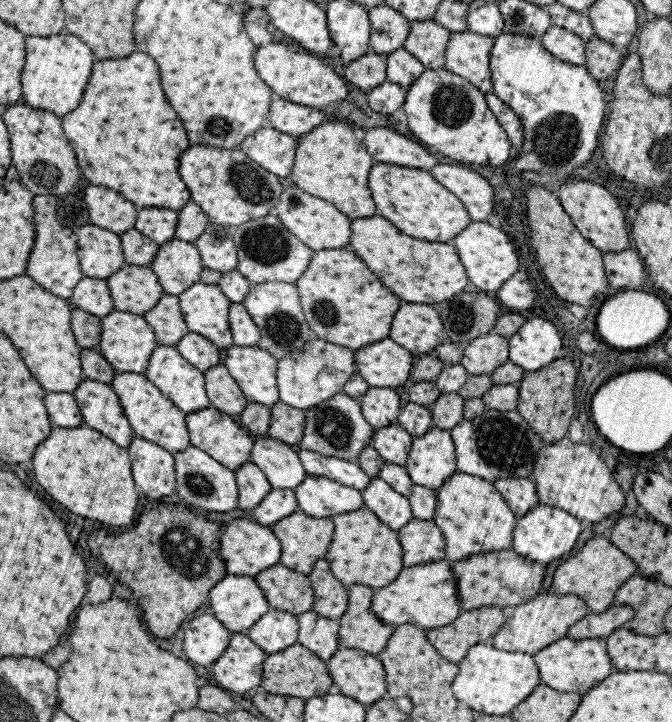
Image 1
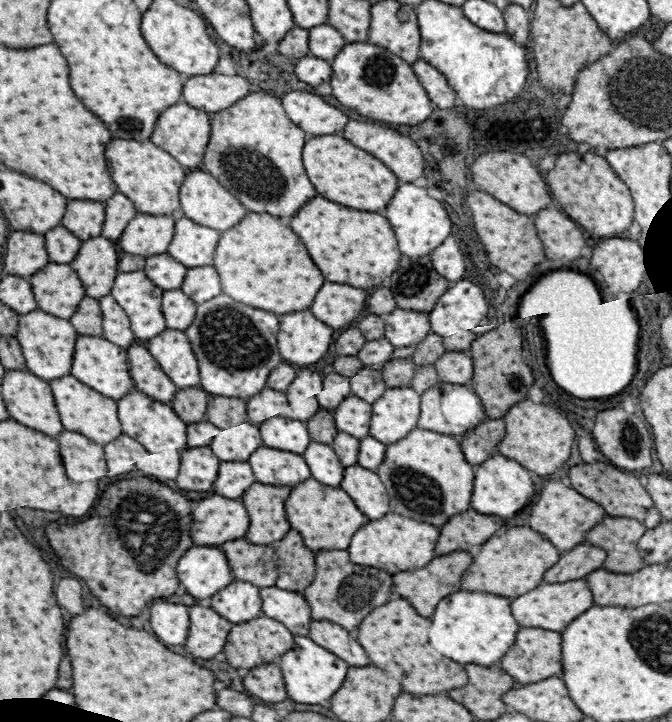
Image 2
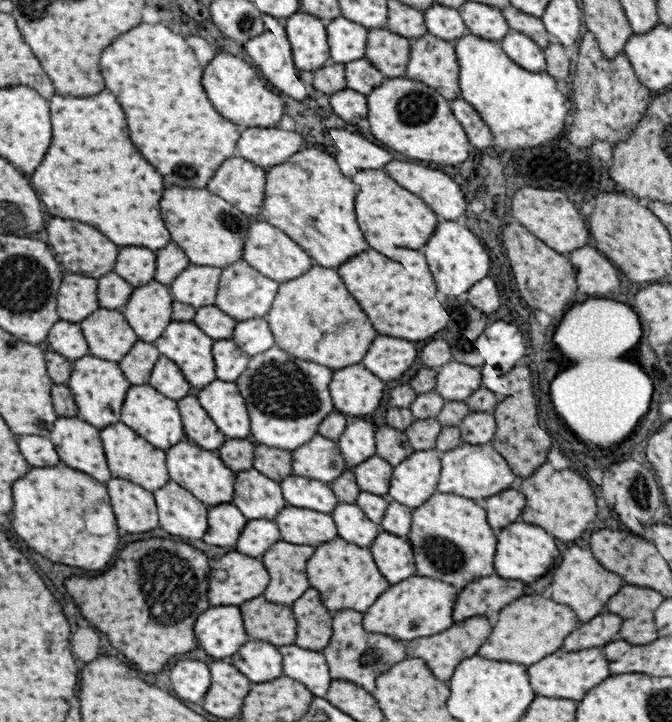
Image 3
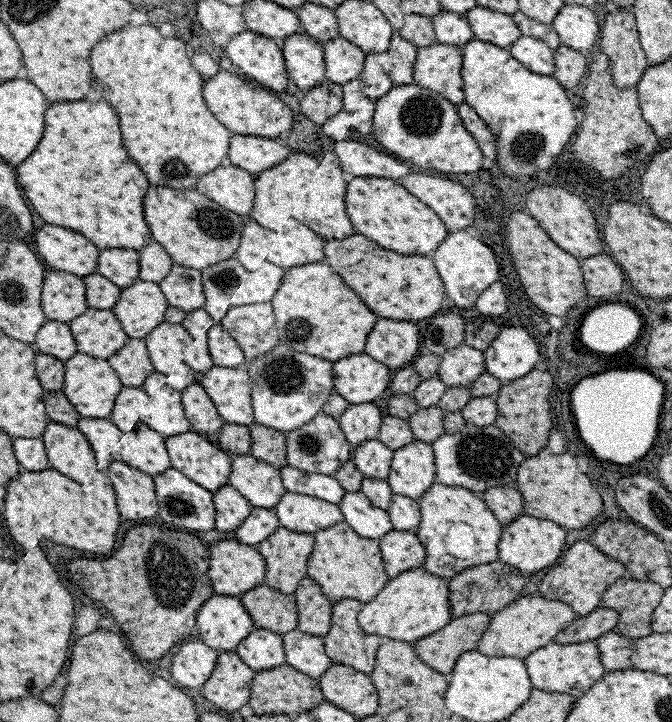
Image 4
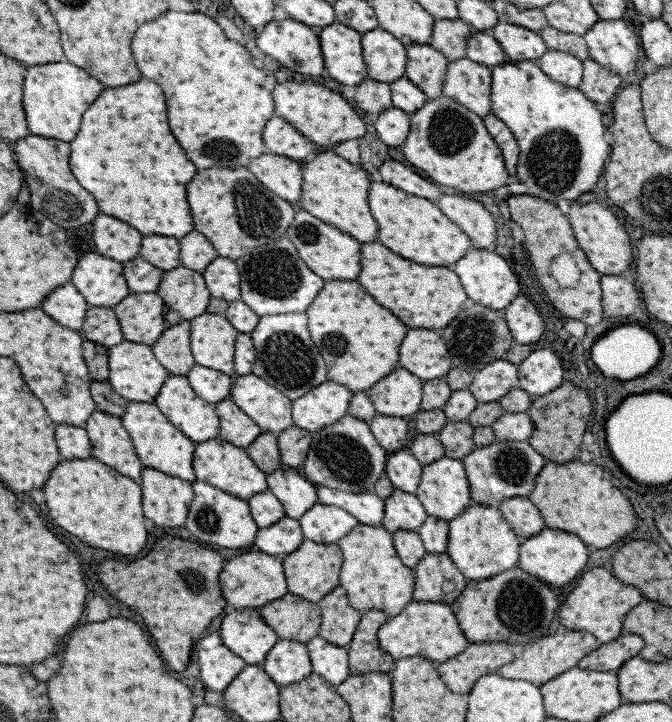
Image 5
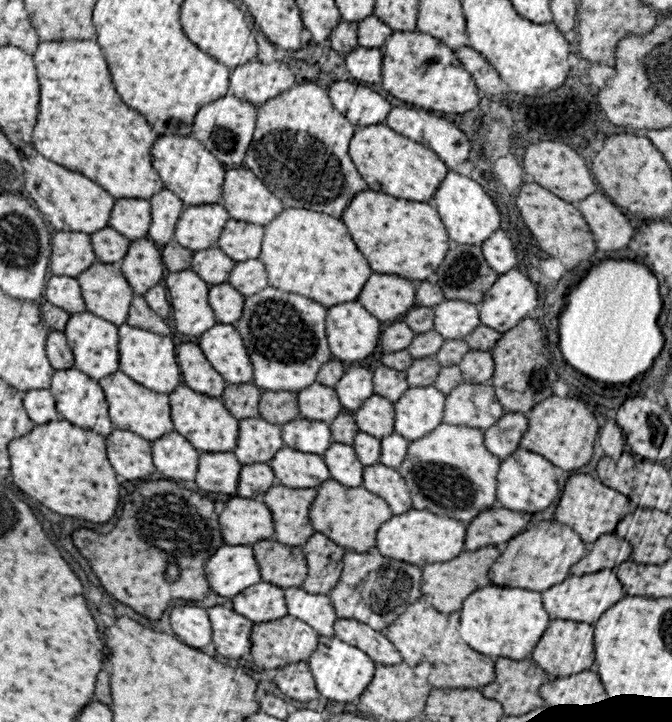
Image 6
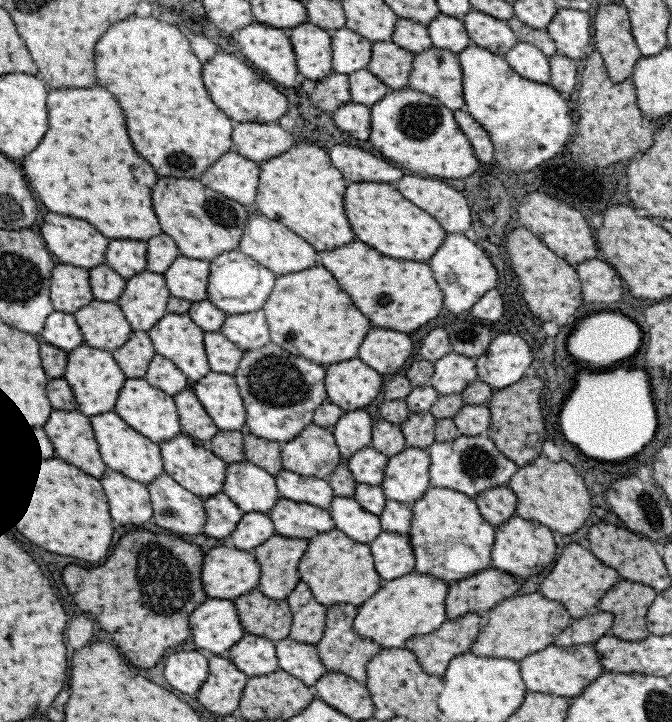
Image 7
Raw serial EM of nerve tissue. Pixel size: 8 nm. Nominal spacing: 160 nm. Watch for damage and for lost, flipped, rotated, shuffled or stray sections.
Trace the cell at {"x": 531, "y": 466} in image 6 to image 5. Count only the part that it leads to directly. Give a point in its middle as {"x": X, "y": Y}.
{"x": 556, "y": 557}

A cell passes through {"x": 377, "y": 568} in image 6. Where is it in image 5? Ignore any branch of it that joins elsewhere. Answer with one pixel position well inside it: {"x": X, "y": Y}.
{"x": 363, "y": 655}

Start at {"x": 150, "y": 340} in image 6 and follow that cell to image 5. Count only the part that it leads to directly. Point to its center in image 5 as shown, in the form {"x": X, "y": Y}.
{"x": 193, "y": 417}

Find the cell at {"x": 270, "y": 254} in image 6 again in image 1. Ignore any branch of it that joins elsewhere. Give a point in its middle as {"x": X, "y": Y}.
{"x": 337, "y": 286}

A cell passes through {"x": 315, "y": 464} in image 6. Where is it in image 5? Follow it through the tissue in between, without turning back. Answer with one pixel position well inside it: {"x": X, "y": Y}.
{"x": 323, "y": 524}

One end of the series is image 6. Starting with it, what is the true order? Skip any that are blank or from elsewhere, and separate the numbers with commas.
6, 2, 3, 7, 4, 1, 5

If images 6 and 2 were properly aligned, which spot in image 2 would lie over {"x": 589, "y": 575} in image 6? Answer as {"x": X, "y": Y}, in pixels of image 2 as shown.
{"x": 561, "y": 577}

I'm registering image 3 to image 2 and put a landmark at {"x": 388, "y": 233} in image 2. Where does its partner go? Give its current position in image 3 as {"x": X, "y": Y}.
{"x": 426, "y": 267}

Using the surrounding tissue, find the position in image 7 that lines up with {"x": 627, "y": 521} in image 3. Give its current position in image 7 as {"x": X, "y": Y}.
{"x": 620, "y": 512}

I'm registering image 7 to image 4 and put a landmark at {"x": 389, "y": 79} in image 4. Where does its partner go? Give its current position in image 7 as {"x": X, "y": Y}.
{"x": 384, "y": 88}

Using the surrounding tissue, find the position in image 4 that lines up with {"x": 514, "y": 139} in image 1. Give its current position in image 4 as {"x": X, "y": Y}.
{"x": 484, "y": 152}

